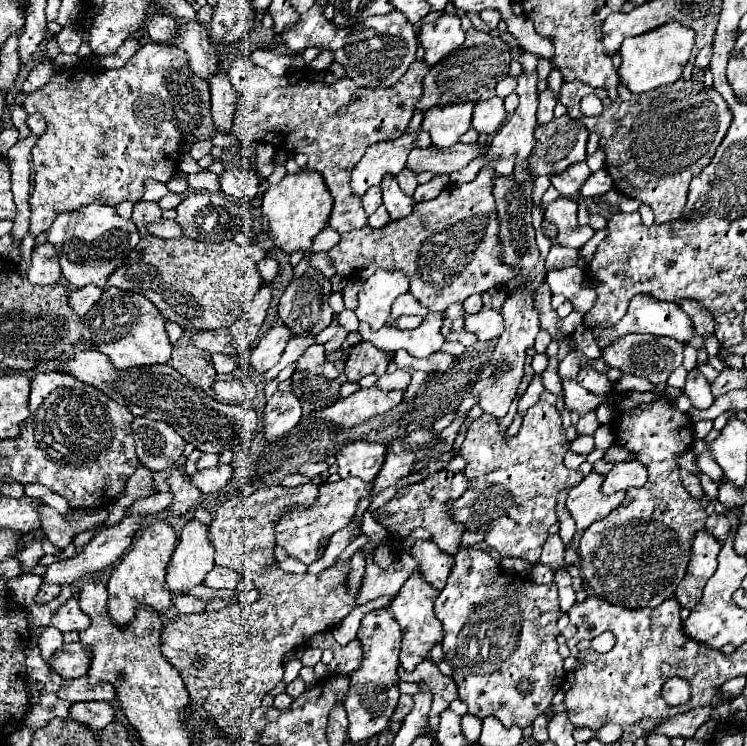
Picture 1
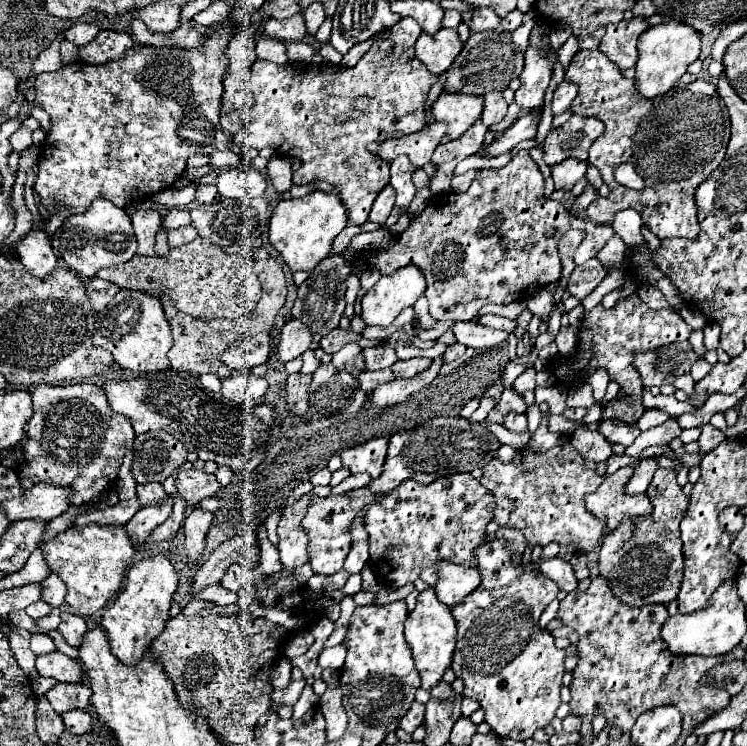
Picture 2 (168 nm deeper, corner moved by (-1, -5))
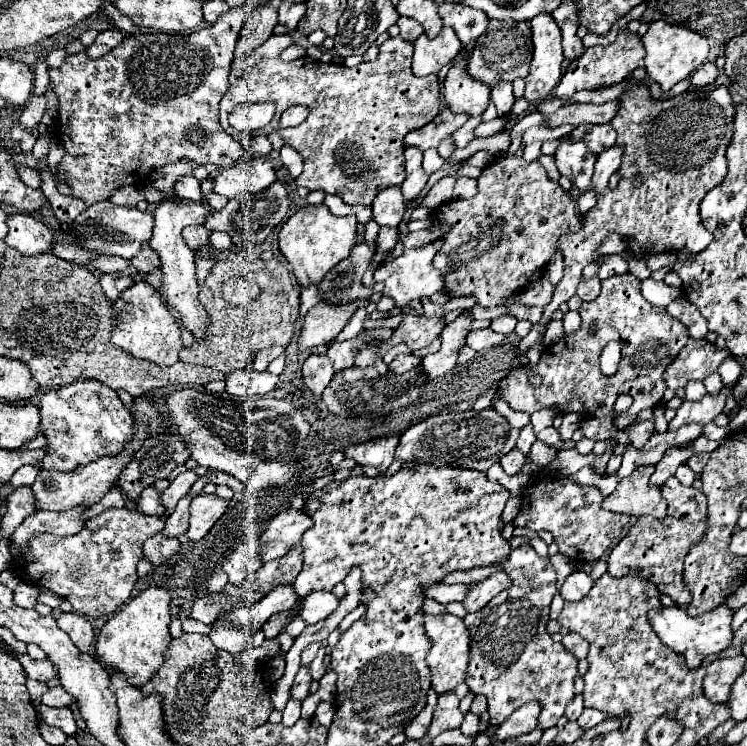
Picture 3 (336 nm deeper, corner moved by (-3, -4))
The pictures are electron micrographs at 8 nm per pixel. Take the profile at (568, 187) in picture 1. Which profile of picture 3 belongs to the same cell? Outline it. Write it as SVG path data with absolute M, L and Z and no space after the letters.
M571 134L561 136L561 144L557 146L557 152L555 152L557 168L579 190L593 190L591 176L595 170L597 156L591 154L583 142L573 142L569 136Z

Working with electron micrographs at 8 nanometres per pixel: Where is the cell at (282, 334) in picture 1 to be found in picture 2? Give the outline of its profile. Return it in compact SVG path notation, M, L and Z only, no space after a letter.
M291 319L279 331L279 343L277 343L277 353L275 355L281 363L287 363L287 361L303 355L309 347L311 347L309 329L303 323Z

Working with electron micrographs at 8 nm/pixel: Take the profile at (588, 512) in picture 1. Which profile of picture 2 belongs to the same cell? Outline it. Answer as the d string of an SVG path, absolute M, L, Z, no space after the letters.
M621 467L613 475L603 475L603 483L597 491L583 497L585 509L605 519L605 529L613 531L625 517L635 519L651 511L651 501L647 495L627 495L623 493L623 483L631 477L633 467Z

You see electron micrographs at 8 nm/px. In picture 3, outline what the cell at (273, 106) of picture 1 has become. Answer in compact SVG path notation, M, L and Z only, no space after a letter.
M273 34L263 46L259 46L259 48L253 50L253 52L255 52L255 84L231 84L231 86L229 86L227 94L221 98L221 108L219 108L221 126L223 126L223 130L227 130L229 134L235 134L235 132L231 132L231 126L229 126L229 122L227 122L227 116L229 116L229 112L231 112L239 102L263 102L263 100L273 100L273 102L277 104L275 118L273 118L265 128L259 130L259 134L267 136L267 134L271 134L273 130L279 130L279 118L281 118L283 110L287 110L289 106L295 106L295 104L307 106L307 108L309 108L309 116L307 116L307 120L305 120L303 124L299 124L297 128L279 130L281 136L283 136L283 140L285 140L285 144L287 144L287 146L293 146L293 148L303 156L305 168L303 168L301 176L295 180L295 184L297 184L297 186L305 186L305 188L309 188L310 191L323 190L327 192L327 194L333 194L335 196L357 196L355 202L367 206L367 204L373 202L373 198L375 198L381 190L385 190L385 188L389 188L389 186L399 186L399 184L405 180L405 166L403 166L403 148L405 148L405 146L403 146L403 138L405 138L405 134L409 134L409 132L415 130L415 128L425 126L427 122L431 122L431 120L439 114L439 108L441 108L441 84L439 84L439 78L437 78L437 74L431 74L431 76L425 76L425 78L417 78L417 76L411 72L413 44L405 42L401 36L389 38L385 44L381 44L381 46L379 46L379 58L377 58L375 62L361 62L361 64L357 64L355 68L347 68L347 66L343 66L343 64L333 64L333 62L331 62L331 64L323 64L323 62L317 62L317 60L313 60L313 58L309 58L309 56L297 58L297 60L293 60L293 62L283 62L283 60L279 60L279 52L285 50L287 46L291 46L291 44L295 44L295 40L291 38L291 34L283 34L283 36L275 36L275 34Z

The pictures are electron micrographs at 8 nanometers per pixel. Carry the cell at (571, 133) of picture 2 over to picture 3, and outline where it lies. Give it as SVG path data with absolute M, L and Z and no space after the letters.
M611 124L579 126L571 132L571 136L585 142L593 154L601 154L601 152L609 150L611 146L615 146L615 140L617 140L617 132L613 130Z

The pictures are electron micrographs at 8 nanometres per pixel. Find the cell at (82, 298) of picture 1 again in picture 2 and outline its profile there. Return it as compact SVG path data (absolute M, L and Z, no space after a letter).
M95 277L87 283L87 297L89 297L89 303L95 311L101 311L117 295L117 291L119 289L113 283L103 281L99 277Z

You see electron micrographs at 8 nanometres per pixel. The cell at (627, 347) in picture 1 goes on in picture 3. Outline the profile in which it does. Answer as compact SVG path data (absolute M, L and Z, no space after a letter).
M689 338L679 358L675 358L673 364L669 364L669 368L665 370L665 384L671 390L677 390L685 388L687 382L691 380L703 382L709 374L717 372L721 362L729 356L731 352L727 348L719 350L715 348L715 344L707 342L705 338L703 340Z

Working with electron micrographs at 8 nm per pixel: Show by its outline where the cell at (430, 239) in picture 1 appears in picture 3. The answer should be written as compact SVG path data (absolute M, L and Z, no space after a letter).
M523 146L515 154L501 156L497 158L497 162L489 162L477 182L479 192L475 198L445 202L435 212L433 230L445 224L451 224L453 230L443 236L445 242L435 254L433 264L437 264L445 274L445 290L449 292L449 296L473 294L477 296L477 304L487 308L499 306L517 290L535 284L541 278L541 268L545 268L555 254L557 240L563 234L577 232L581 228L581 216L577 214L577 202L573 200L573 196L565 192L557 182L549 180L545 168L539 162L527 162L523 158Z

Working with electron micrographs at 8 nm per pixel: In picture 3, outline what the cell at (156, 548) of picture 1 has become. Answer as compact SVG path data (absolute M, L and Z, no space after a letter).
M147 588L137 598L133 598L127 606L123 606L111 620L101 628L95 644L97 660L109 670L117 670L127 676L131 686L147 684L153 674L165 662L165 650L171 642L169 634L169 592L163 588Z

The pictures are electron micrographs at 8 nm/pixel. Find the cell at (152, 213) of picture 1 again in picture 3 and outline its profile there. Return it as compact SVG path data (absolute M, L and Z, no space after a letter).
M145 244L143 250L135 258L131 258L129 262L137 272L135 274L137 280L145 280L145 274L149 274L149 272L153 272L153 270L157 270L161 266L157 254L153 254L153 250L149 250L149 244Z

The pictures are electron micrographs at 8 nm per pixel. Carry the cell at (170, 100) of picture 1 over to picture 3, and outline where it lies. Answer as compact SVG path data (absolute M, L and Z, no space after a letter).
M231 8L229 12L225 12L219 18L217 24L203 26L191 34L163 34L163 32L131 34L121 42L121 46L117 46L115 50L111 50L109 54L105 54L99 60L89 58L87 52L67 54L61 68L49 68L51 88L55 90L55 94L59 98L59 134L63 134L61 144L65 148L65 156L59 164L59 182L67 182L69 188L73 190L73 196L81 198L87 206L91 206L93 202L107 200L121 186L127 186L127 184L145 186L145 182L147 182L145 178L151 174L151 170L157 170L169 162L177 162L181 158L189 158L189 160L195 160L199 164L215 164L215 166L231 166L237 160L241 160L245 156L241 142L237 142L233 136L229 136L219 124L219 100L223 98L223 94L227 92L227 86L229 86L227 76L229 76L233 50L235 50L235 42L239 38L239 30L243 26L243 20L245 20L245 12L241 8Z

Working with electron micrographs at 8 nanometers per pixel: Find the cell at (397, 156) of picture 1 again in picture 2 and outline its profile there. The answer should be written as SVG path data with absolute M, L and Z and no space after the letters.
M429 123L419 133L411 133L399 139L387 139L383 143L375 143L373 155L377 155L381 161L393 161L397 155L407 155L415 167L423 167L429 163L435 147L439 145L441 137L445 135L447 125L445 123Z

